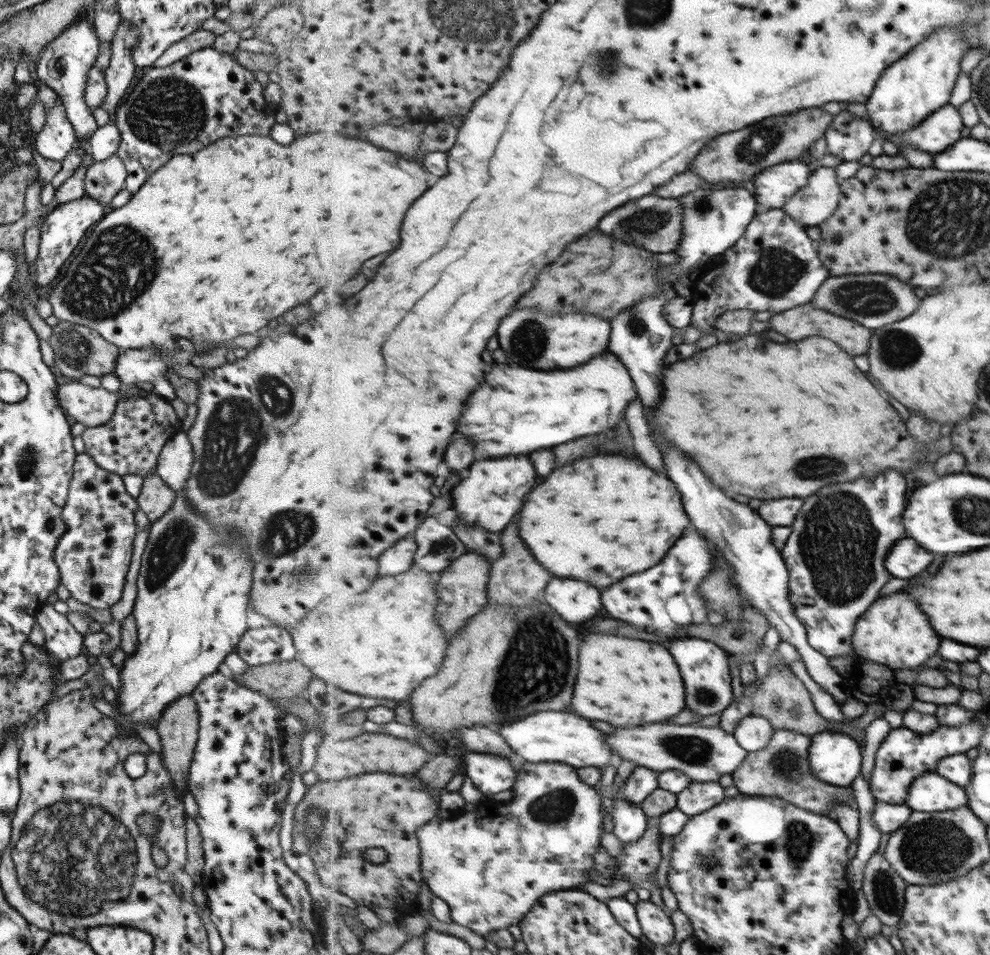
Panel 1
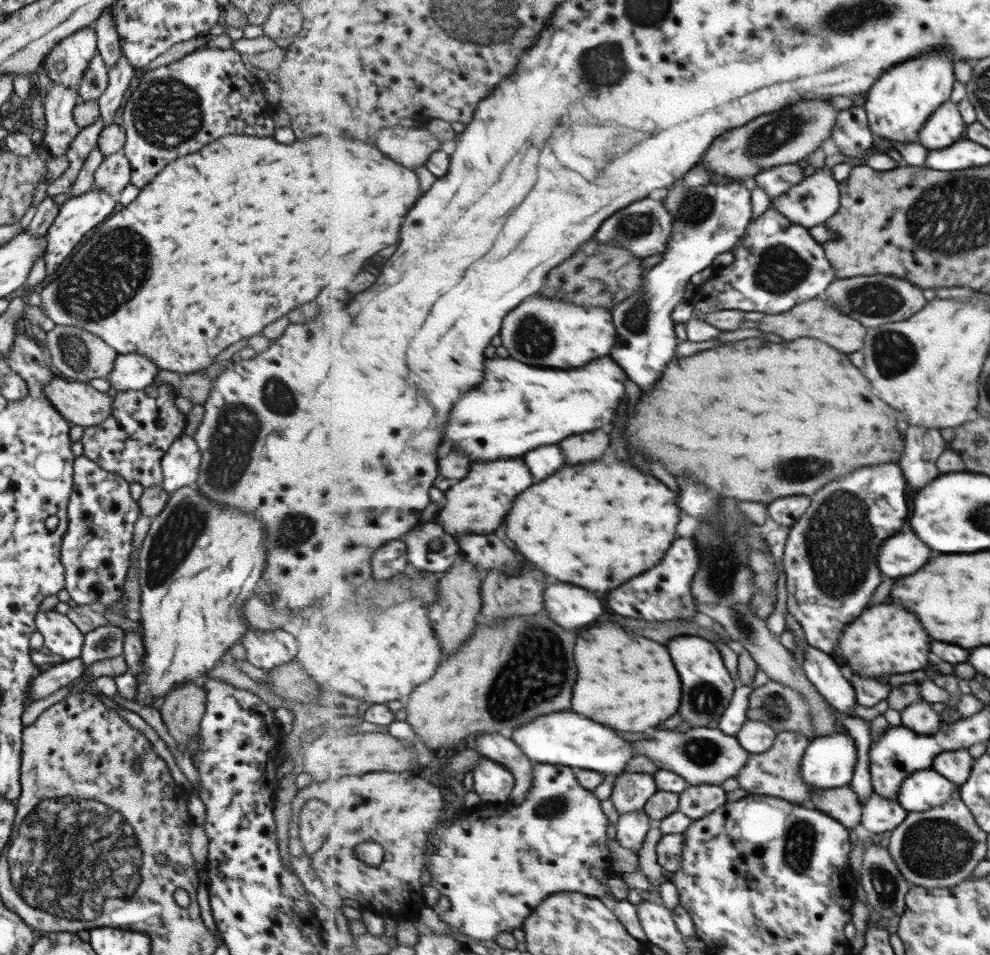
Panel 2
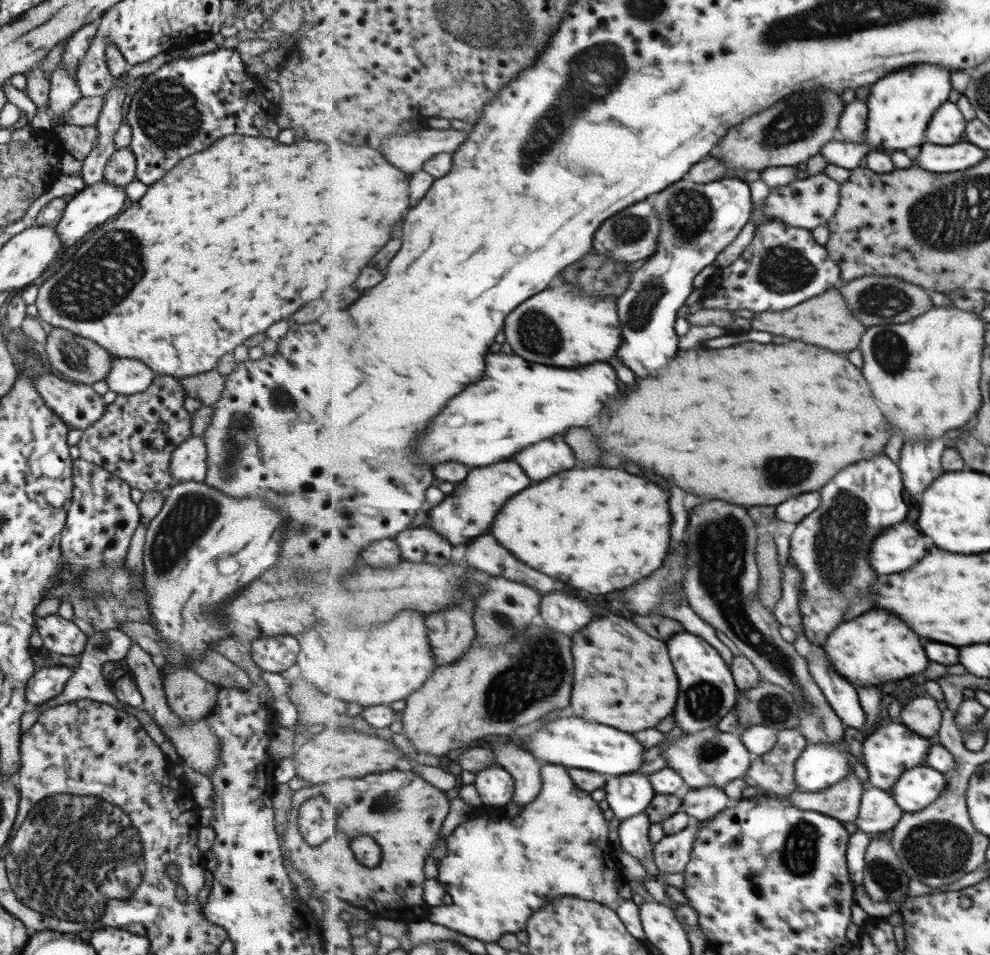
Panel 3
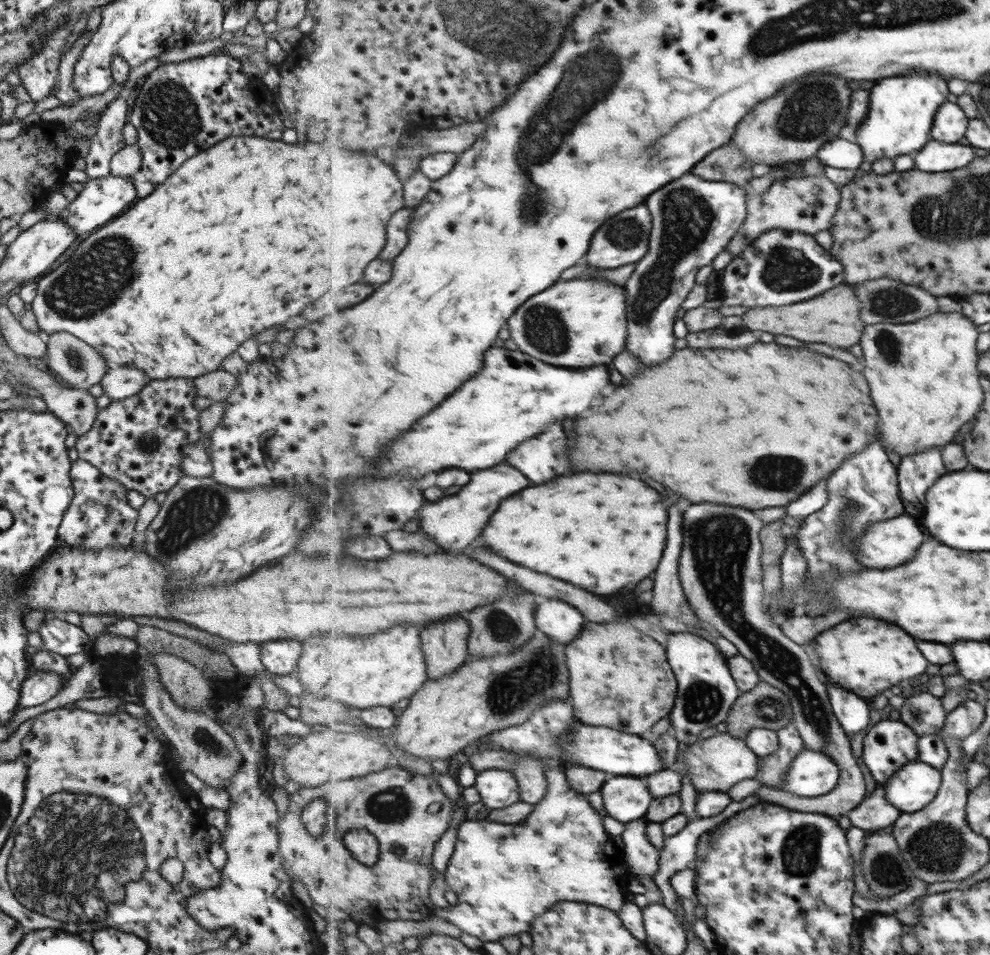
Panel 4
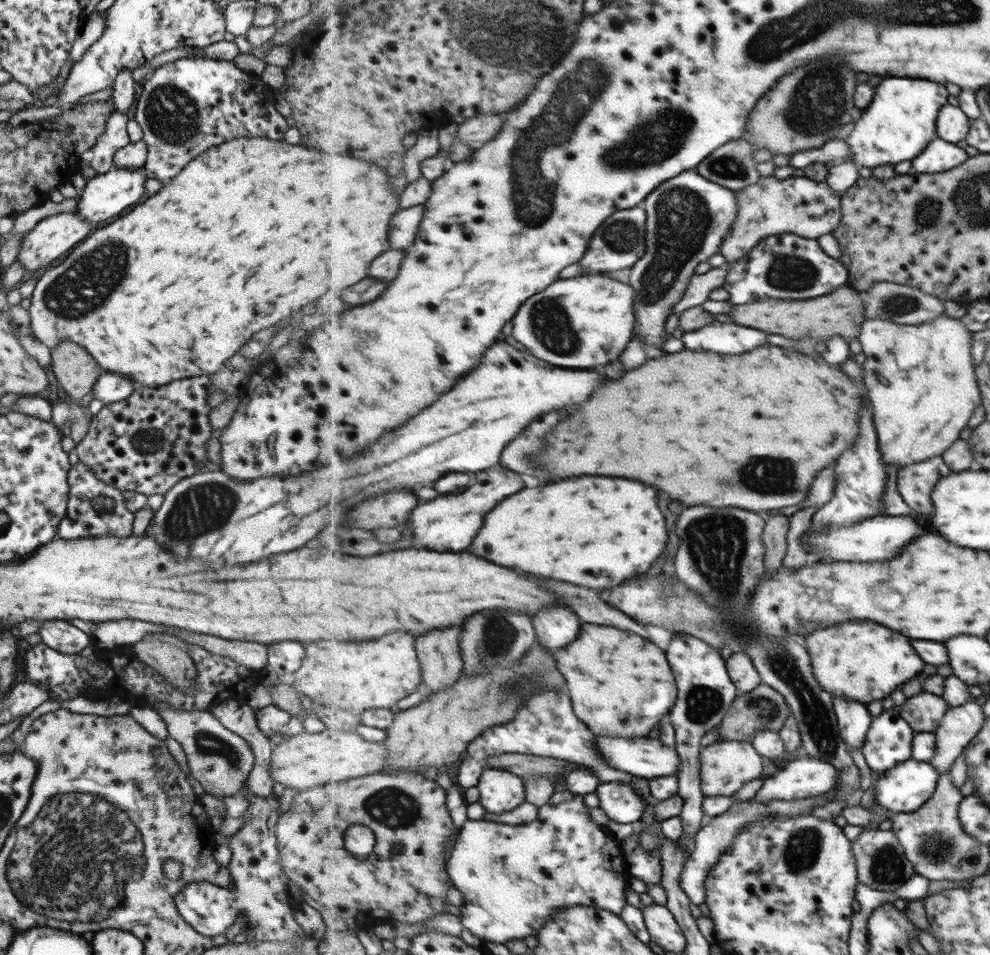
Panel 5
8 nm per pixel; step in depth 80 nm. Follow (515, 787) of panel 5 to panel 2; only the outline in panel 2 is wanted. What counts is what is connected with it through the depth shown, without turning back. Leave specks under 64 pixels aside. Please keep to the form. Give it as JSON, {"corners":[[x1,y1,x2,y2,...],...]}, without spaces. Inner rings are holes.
{"corners":[[483,757,472,774,474,790,480,794,484,804,507,804,510,801,516,779,502,763]]}

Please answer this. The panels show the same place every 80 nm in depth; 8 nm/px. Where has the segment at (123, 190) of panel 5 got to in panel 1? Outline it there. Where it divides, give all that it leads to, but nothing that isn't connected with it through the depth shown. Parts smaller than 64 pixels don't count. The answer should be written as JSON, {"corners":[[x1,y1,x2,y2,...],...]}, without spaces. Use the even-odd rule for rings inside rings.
{"corners":[[88,196,65,202,57,205,52,211,46,214,40,224,39,242,37,245,37,258,33,264,35,271,35,288,48,285,59,274,64,260,69,258,71,251,81,236,87,233,102,216,109,210,109,206,99,204,91,200]]}

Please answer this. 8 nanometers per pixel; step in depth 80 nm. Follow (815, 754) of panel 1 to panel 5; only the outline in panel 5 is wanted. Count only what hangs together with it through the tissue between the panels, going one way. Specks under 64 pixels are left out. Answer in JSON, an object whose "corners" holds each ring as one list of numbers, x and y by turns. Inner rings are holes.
{"corners":[[804,754,784,768,765,778,765,786,754,799,757,803,819,797,836,787,838,769,819,757]]}

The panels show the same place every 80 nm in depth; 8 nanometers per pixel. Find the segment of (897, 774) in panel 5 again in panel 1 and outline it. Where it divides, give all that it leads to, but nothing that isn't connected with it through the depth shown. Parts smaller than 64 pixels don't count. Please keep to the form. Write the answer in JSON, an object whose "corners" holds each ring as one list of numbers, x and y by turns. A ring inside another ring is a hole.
{"corners":[[938,773,919,777,910,788,906,805,914,812,935,813,969,807,964,787,944,778]]}

